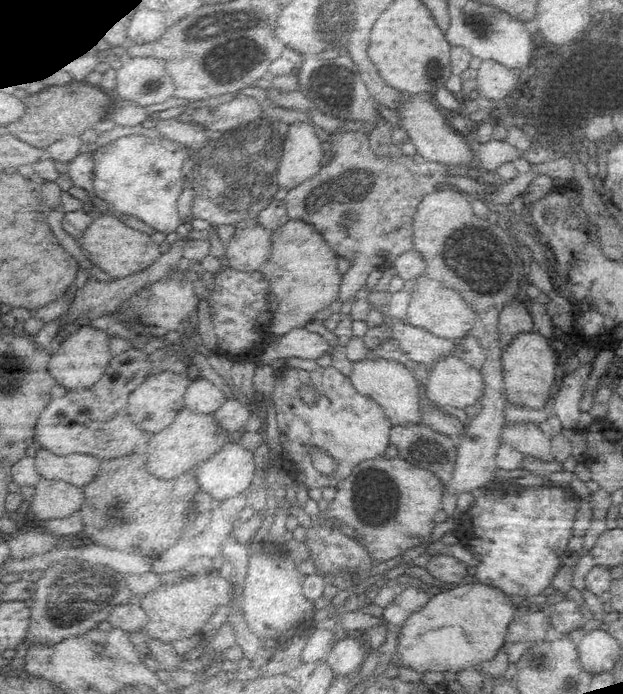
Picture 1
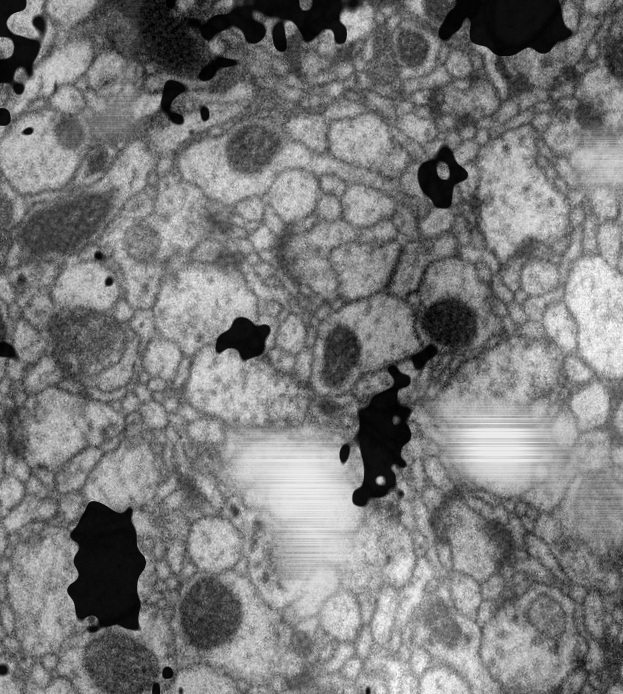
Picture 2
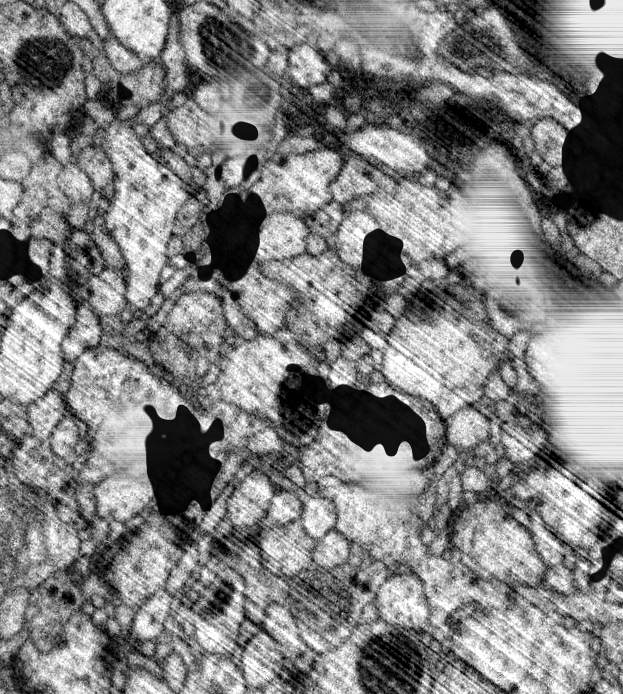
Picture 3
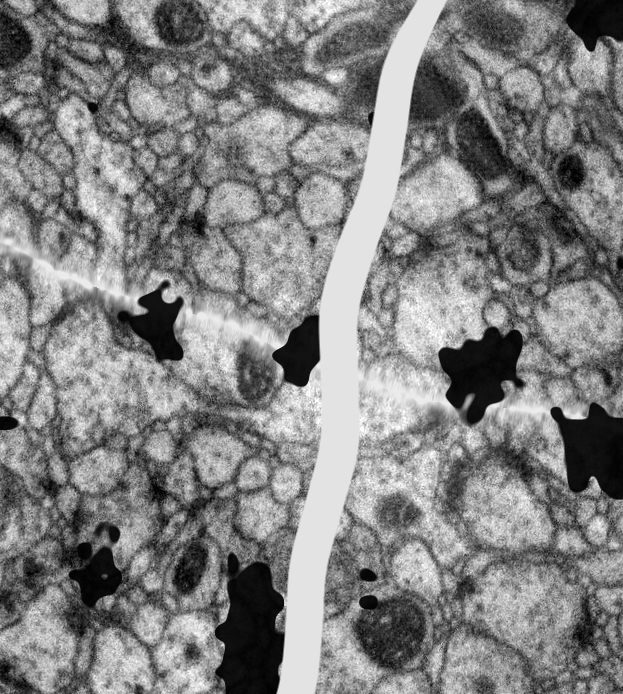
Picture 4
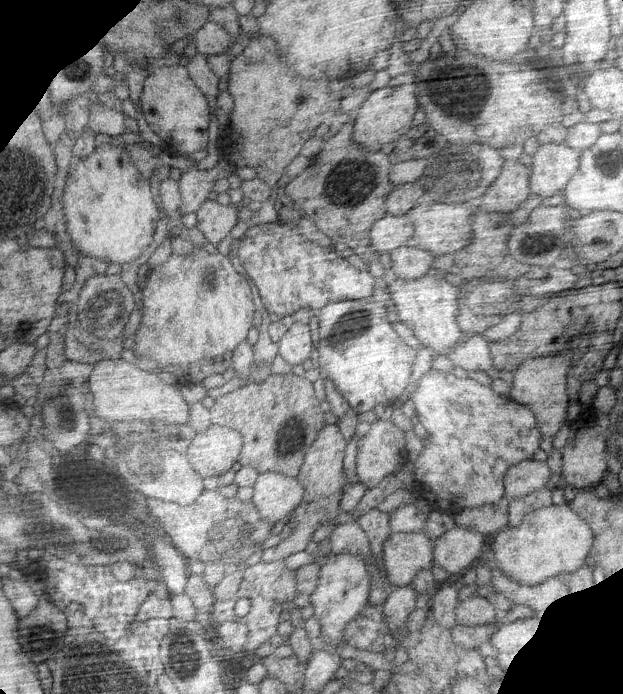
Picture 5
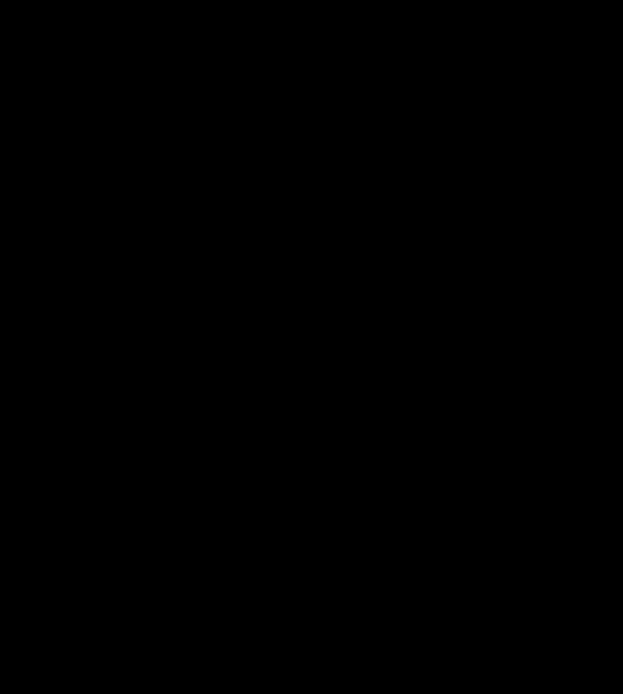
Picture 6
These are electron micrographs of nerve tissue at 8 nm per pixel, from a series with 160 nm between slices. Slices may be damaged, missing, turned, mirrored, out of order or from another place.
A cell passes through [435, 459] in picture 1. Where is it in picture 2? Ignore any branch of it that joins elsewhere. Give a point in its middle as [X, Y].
[407, 277]

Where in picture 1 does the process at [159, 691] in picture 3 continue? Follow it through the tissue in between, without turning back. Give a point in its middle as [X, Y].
[7, 625]

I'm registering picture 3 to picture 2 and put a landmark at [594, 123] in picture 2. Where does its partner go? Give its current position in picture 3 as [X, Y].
[67, 138]

